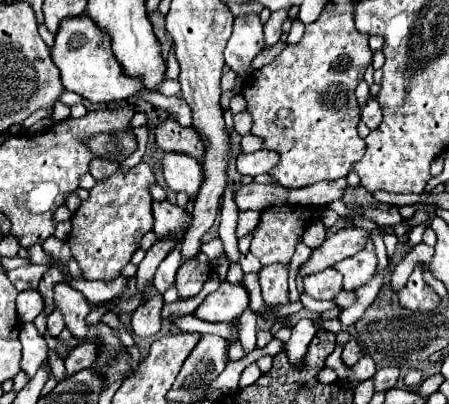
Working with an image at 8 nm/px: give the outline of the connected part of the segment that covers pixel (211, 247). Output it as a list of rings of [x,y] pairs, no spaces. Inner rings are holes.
[[[215,238],[215,240],[209,240],[209,242],[203,243],[201,245],[201,252],[209,256],[209,262],[211,262],[211,264],[215,264],[215,260],[217,260],[219,256],[225,256],[223,242],[221,242],[219,238]]]

